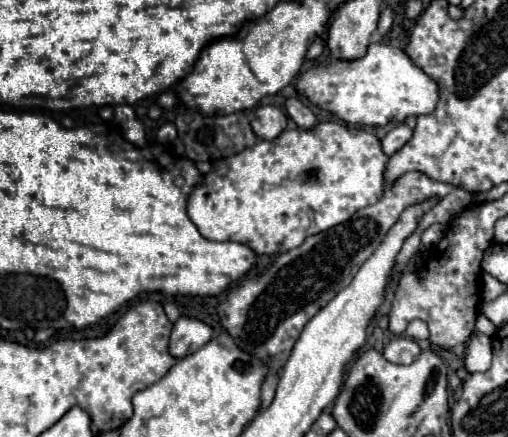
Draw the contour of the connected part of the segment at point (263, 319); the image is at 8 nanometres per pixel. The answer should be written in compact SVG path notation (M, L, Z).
M408 171L384 191L384 197L378 203L356 211L356 215L352 215L352 219L348 219L346 223L340 223L330 231L312 235L300 247L282 253L282 257L276 257L276 261L262 275L246 279L240 287L228 293L224 303L218 305L220 323L234 337L234 343L242 351L256 355L268 367L268 375L262 383L260 411L264 411L264 407L272 403L278 373L288 361L288 355L308 319L312 319L312 315L316 315L316 311L320 311L324 303L334 299L338 291L348 287L352 275L356 275L368 255L376 251L380 239L384 239L384 235L388 233L388 227L392 227L392 223L400 219L400 211L404 211L404 207L412 207L412 203L424 203L428 195L440 195L440 203L436 203L436 207L432 207L432 211L428 211L428 215L420 219L420 227L416 227L416 231L404 241L404 247L400 249L400 255L396 255L396 263L392 267L390 279L394 279L420 251L420 235L424 233L424 229L434 223L448 227L456 215L460 215L466 207L470 207L470 203L474 203L474 193L450 183L430 179L424 173Z

